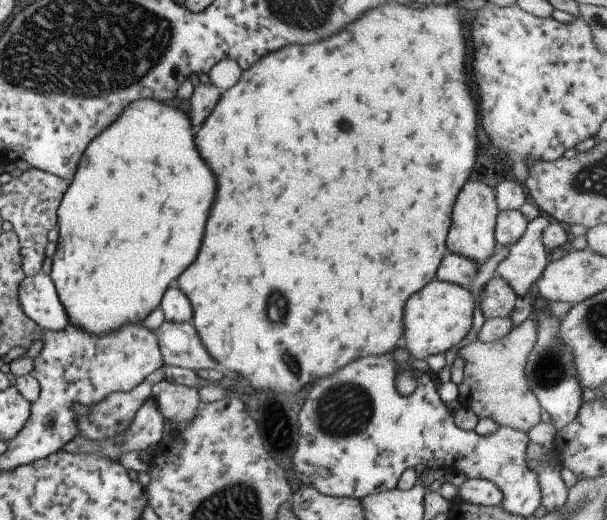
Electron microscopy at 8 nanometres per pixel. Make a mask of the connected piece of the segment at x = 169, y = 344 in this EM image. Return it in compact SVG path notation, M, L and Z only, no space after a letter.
M163 321L155 329L154 335L165 365L186 368L190 371L219 367L204 349L191 322Z

